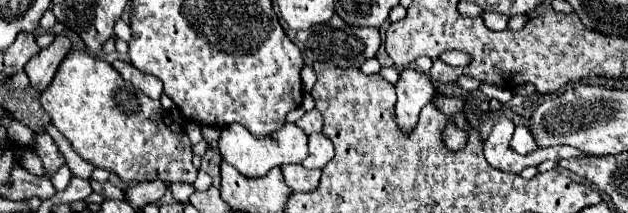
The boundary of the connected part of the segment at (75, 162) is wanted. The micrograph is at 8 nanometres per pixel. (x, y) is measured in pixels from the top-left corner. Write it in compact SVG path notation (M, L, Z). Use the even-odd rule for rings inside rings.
M49 125L49 127L47 127L47 133L57 141L57 147L59 147L59 151L63 153L63 157L65 157L71 173L77 175L77 177L81 177L81 179L91 179L91 171L93 171L95 167L93 167L91 163L87 163L85 159L81 159L81 157L73 151L71 143L57 131L57 127Z

